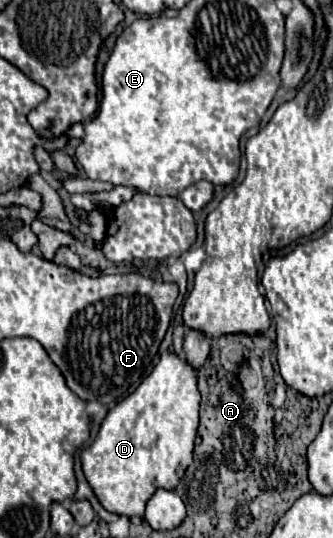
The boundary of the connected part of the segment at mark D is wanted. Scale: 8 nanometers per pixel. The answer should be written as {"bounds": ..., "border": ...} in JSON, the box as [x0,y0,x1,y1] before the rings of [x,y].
{"bounds":[80,353,200,519],"border":[[[164,353],[152,373],[140,383],[140,387],[114,409],[110,409],[94,443],[80,453],[84,477],[106,511],[126,515],[130,519],[144,517],[146,503],[156,489],[174,491],[178,487],[186,467],[192,463],[192,449],[198,429],[198,407],[200,393],[196,387],[196,371],[178,355]]]}

